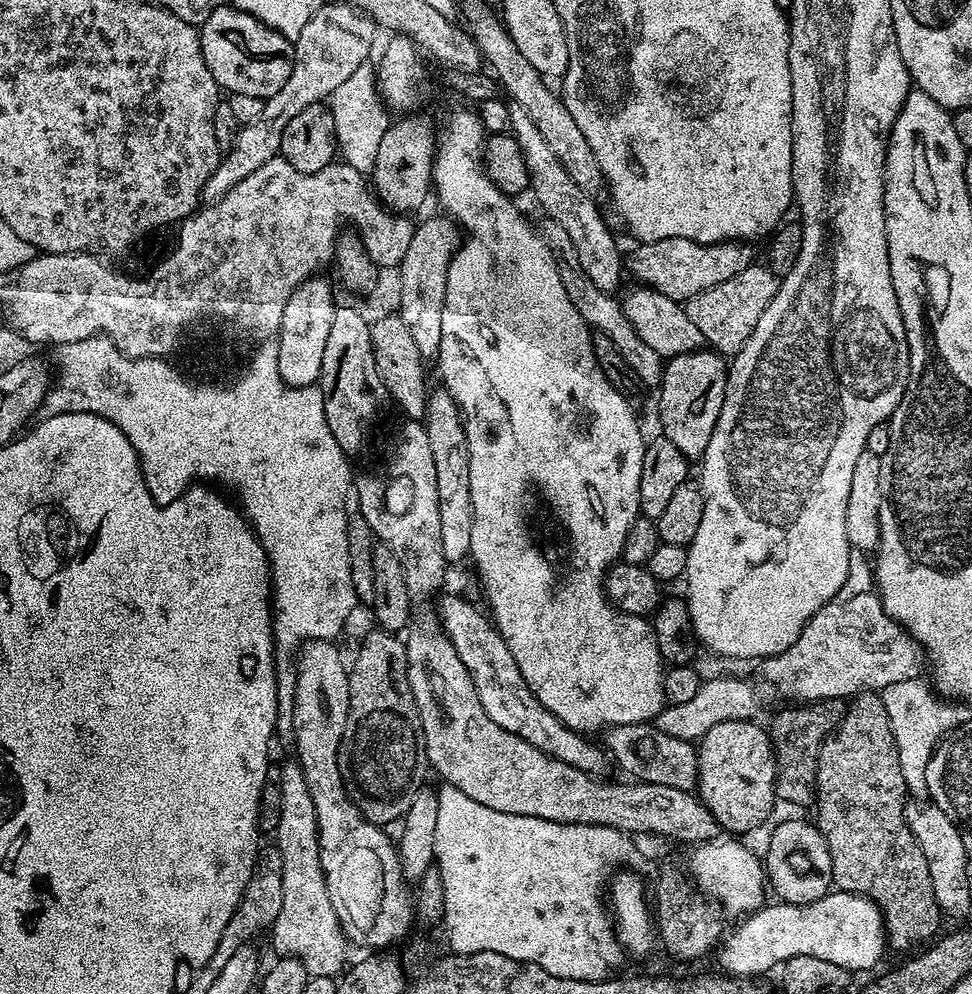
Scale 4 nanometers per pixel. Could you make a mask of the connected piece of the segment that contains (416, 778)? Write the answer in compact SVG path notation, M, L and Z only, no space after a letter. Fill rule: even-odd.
M379 626L364 636L356 657L350 660L350 706L346 718L346 730L338 750L338 770L350 802L372 824L395 825L410 810L414 794L425 787L424 775L429 775L428 755L422 734L422 722L410 690L408 677L408 646L397 633L388 632Z

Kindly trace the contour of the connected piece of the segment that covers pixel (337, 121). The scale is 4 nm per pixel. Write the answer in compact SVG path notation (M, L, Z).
M367 60L332 92L328 102L334 114L335 136L341 159L359 172L370 174L377 164L379 145L390 123L389 111L379 89L379 75L373 61Z

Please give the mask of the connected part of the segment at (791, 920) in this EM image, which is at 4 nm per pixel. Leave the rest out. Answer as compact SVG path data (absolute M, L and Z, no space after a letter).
M832 890L818 902L772 902L769 908L759 908L745 915L737 923L741 924L723 937L718 948L721 973L760 978L763 972L783 965L798 954L811 954L813 958L826 958L826 962L834 962L850 974L856 974L870 971L886 952L884 915L879 906L865 896Z

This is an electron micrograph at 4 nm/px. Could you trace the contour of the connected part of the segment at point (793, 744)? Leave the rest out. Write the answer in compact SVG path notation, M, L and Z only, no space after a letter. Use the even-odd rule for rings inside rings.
M843 699L821 700L788 706L785 712L773 718L770 735L776 755L776 795L781 801L808 805L815 801L818 754L825 738L840 725L845 711L846 704Z

